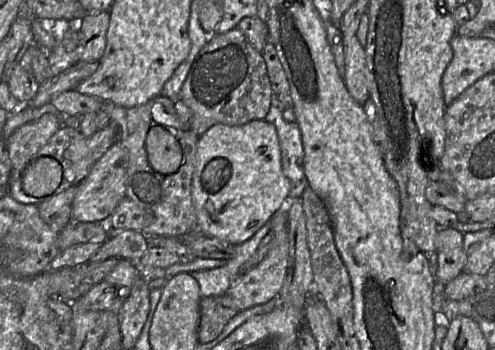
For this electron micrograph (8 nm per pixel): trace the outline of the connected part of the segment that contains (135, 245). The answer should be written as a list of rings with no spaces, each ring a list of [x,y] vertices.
[[[111,231],[110,238],[102,244],[90,261],[103,262],[109,258],[119,258],[139,263],[149,246],[149,237],[143,231]]]

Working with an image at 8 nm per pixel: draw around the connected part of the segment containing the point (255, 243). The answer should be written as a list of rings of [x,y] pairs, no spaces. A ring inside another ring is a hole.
[[[271,220],[265,223],[250,239],[237,245],[233,256],[219,268],[190,273],[199,283],[202,297],[223,296],[244,274],[243,265],[256,252],[262,239],[271,230]]]

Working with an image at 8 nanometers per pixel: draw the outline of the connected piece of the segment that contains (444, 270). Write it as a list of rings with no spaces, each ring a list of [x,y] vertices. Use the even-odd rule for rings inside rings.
[[[439,228],[436,247],[438,267],[434,276],[437,282],[446,285],[463,271],[467,262],[463,233],[454,228]]]

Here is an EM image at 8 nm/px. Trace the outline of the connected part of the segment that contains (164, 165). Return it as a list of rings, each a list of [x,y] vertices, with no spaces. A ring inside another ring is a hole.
[[[153,125],[146,137],[146,151],[152,168],[163,175],[171,175],[183,164],[180,142],[167,129]]]

